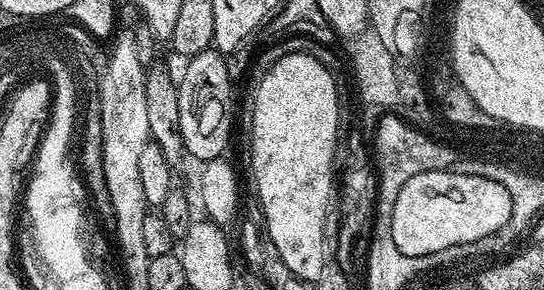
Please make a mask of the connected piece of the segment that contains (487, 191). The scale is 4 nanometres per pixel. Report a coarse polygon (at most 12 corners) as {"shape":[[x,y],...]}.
{"shape":[[449,169],[404,183],[392,239],[446,253],[500,232],[508,191]]}

